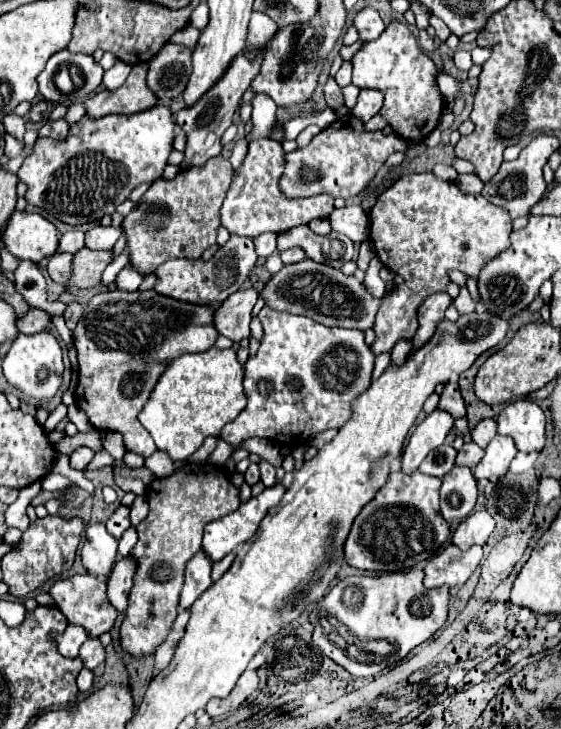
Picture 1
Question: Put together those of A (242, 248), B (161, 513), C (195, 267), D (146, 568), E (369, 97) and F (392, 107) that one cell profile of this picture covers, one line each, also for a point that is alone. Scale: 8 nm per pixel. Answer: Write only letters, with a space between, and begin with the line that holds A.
A C
B D
E
F

